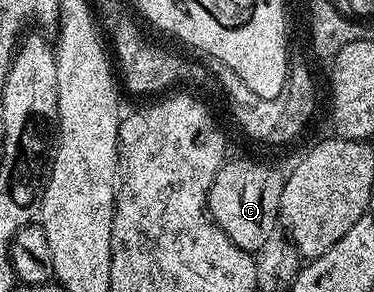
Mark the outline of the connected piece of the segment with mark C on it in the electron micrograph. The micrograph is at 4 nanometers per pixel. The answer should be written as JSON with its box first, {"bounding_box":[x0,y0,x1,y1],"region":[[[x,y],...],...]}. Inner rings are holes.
{"bounding_box":[209,160,285,253],"region":[[[233,160],[221,165],[209,191],[209,214],[213,221],[244,252],[260,253],[279,228],[281,195],[285,185],[282,173],[257,160]]]}

